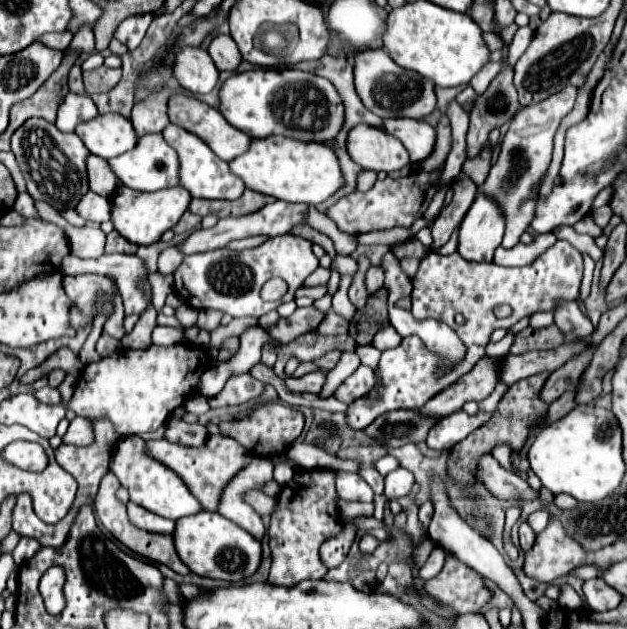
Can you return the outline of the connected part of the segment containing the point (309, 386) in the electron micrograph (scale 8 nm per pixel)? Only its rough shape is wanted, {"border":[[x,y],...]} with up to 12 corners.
{"border":[[306,374],[302,378],[286,378],[292,392],[318,394],[326,384],[326,374]]}

